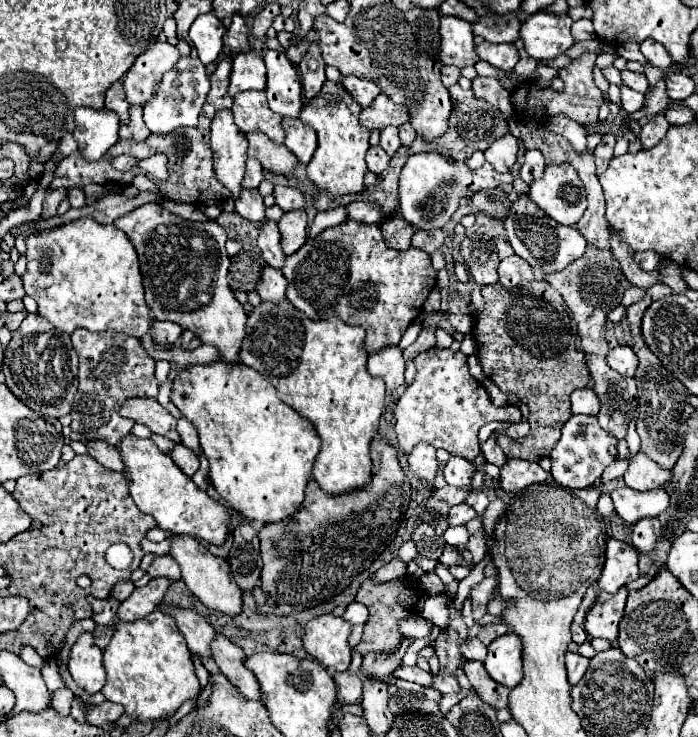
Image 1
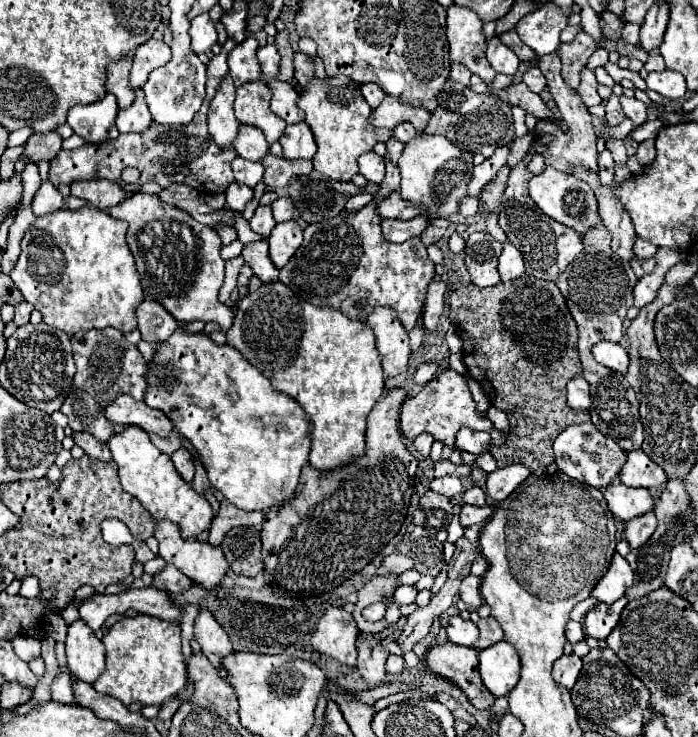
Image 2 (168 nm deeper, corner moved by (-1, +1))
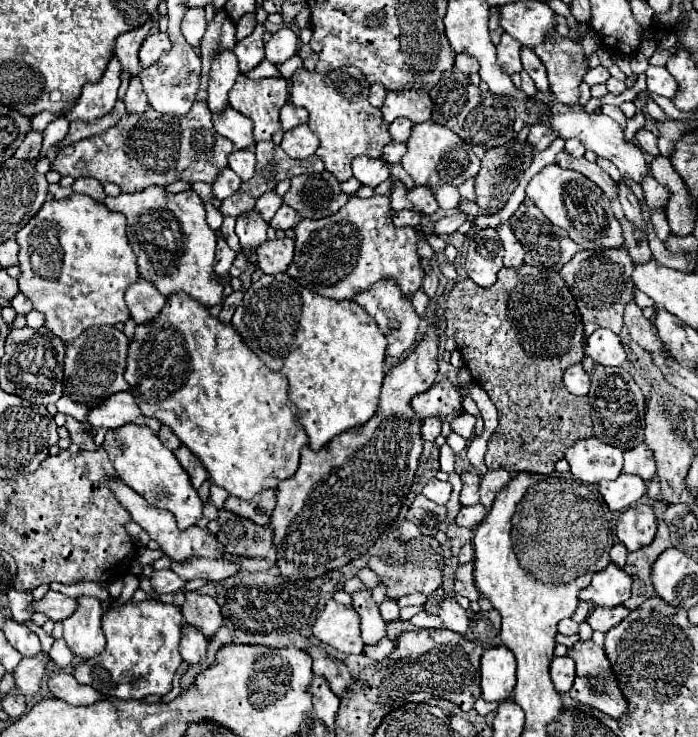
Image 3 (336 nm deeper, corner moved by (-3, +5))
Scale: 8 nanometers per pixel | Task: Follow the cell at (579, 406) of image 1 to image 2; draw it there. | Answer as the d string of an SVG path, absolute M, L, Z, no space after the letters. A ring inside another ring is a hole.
M573 377L567 383L567 403L573 409L589 409L591 407L589 383L583 377Z

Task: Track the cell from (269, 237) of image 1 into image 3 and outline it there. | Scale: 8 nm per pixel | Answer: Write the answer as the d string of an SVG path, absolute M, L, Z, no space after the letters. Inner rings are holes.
M269 191L269 193L265 193L265 195L261 195L259 199L257 199L257 203L255 203L255 211L269 223L271 219L273 219L273 215L275 215L275 211L281 207L281 197L277 195L277 193L273 193L273 191Z

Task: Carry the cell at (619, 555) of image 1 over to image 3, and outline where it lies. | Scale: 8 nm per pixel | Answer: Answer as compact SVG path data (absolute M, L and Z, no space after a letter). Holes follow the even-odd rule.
M609 563L603 571L593 575L591 585L579 593L579 599L599 607L615 607L631 597L631 585L629 575L615 563Z

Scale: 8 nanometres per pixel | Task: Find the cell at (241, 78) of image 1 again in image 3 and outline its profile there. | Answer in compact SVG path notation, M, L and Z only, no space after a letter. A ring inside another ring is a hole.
M257 25L255 31L247 39L237 41L233 53L239 59L241 73L253 71L265 59L265 53L263 53L263 33L265 33L265 27Z

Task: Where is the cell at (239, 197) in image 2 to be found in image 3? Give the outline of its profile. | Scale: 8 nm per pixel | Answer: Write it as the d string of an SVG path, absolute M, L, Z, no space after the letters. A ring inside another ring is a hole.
M225 169L217 177L217 181L213 183L213 195L215 195L215 199L227 199L227 197L231 197L233 193L237 193L237 189L241 187L241 183L243 181L239 179L239 175L235 171Z

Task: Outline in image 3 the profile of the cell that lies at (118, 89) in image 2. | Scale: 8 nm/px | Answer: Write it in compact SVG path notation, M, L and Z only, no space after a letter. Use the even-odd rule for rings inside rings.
M147 21L139 29L127 31L127 33L123 33L123 35L117 37L117 43L115 43L113 53L117 55L117 59L121 59L121 69L127 71L129 75L139 75L141 73L137 51L141 47L141 43L145 41L149 29L151 29L151 21Z

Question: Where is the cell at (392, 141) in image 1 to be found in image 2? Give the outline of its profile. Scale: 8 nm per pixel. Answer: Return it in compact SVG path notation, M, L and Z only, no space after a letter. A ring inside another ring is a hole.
M397 139L387 141L385 155L385 179L381 189L375 193L375 199L359 209L357 213L343 211L341 215L309 225L305 229L305 239L295 251L291 261L281 269L279 281L291 287L301 299L313 305L327 305L349 315L349 319L365 321L375 307L391 307L397 311L399 321L407 331L411 331L421 315L427 285L433 281L435 265L427 257L427 249L419 237L405 243L389 243L381 233L381 215L377 213L377 203L389 197L399 189L399 167L397 159L401 157L405 145Z

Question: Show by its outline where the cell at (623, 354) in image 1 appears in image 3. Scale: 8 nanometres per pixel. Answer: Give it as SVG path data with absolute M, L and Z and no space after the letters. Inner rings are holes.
M597 329L593 335L585 339L585 353L593 357L599 365L621 367L627 361L627 353L619 341L619 337L609 329Z

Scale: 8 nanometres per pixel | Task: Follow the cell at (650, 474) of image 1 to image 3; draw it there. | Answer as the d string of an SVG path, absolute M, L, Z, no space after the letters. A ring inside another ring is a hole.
M637 445L633 449L625 451L625 465L623 473L639 475L643 481L651 481L655 475L655 461L645 449L645 445Z

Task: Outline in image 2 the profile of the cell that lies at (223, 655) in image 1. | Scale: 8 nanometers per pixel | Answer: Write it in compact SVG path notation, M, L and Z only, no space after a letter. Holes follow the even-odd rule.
M207 609L199 611L193 629L195 629L195 641L201 645L203 655L217 669L221 669L221 659L233 651L225 629L215 621L215 617Z

